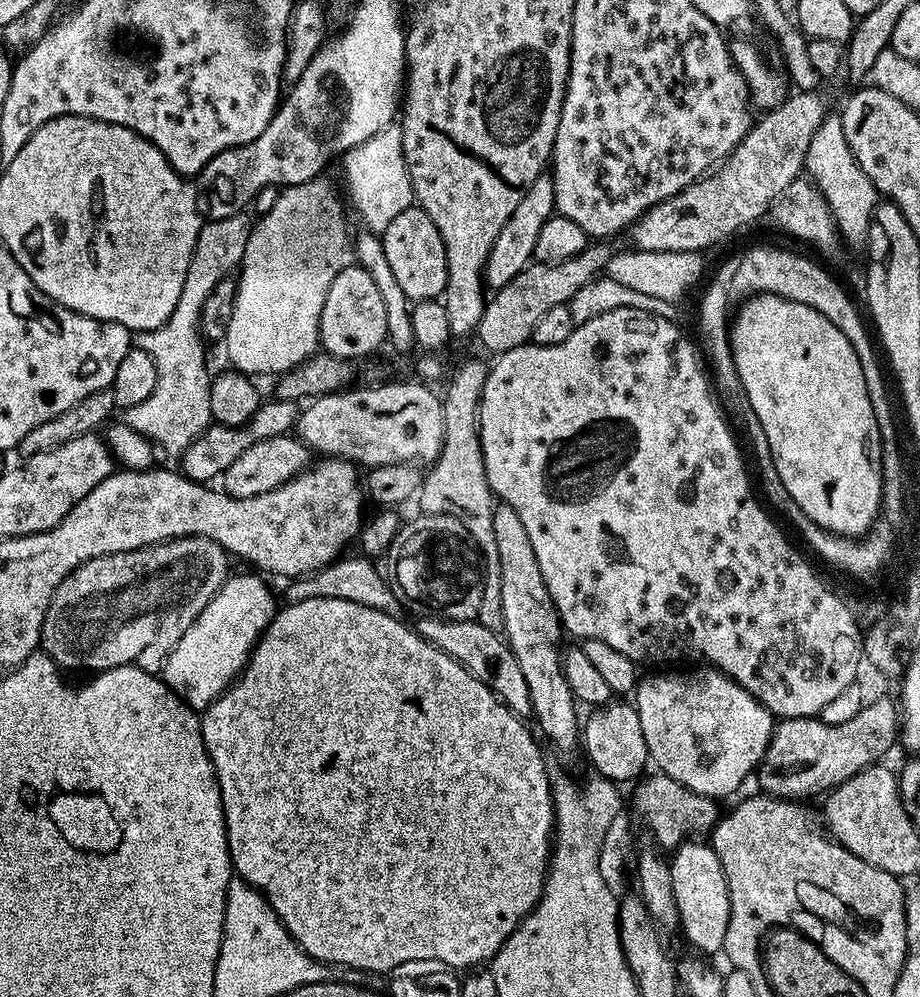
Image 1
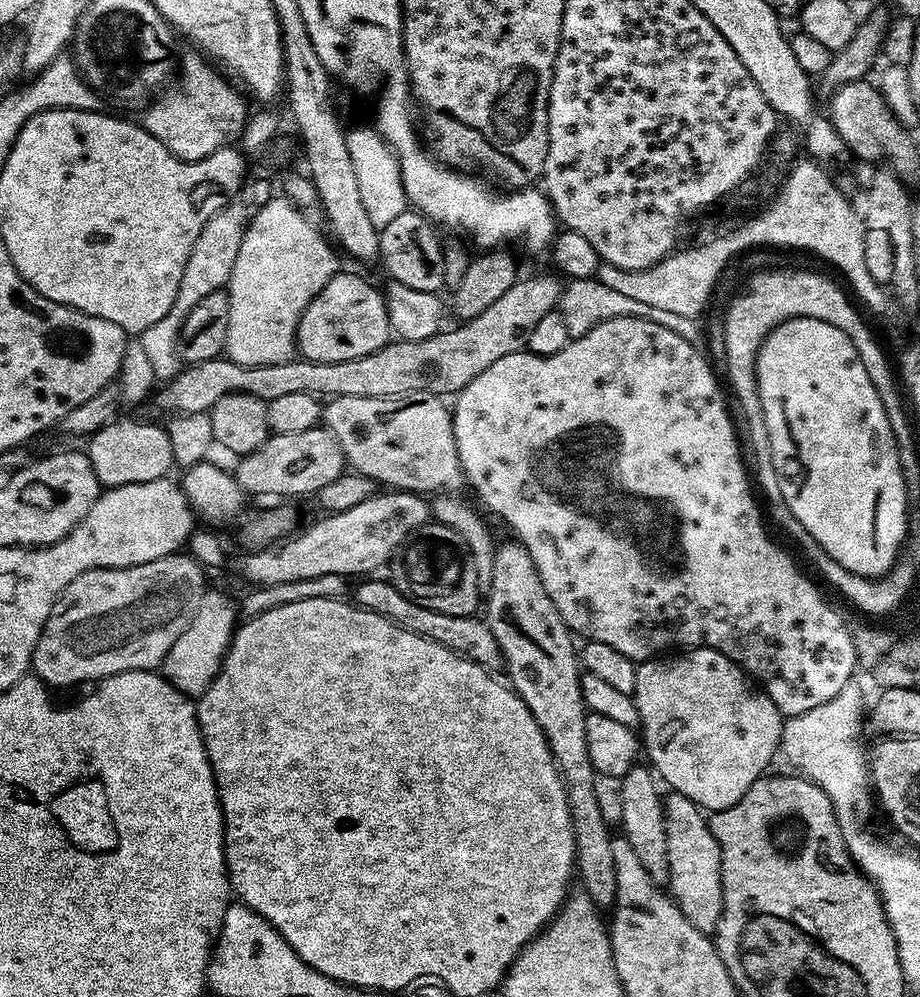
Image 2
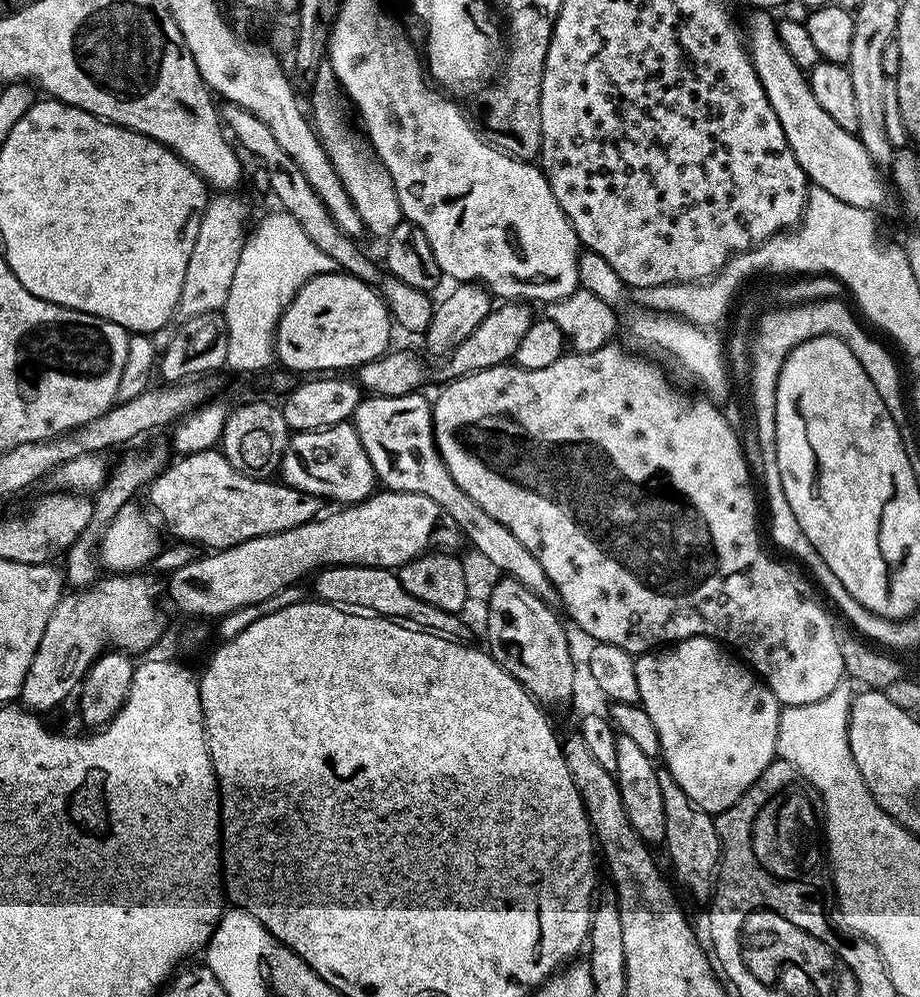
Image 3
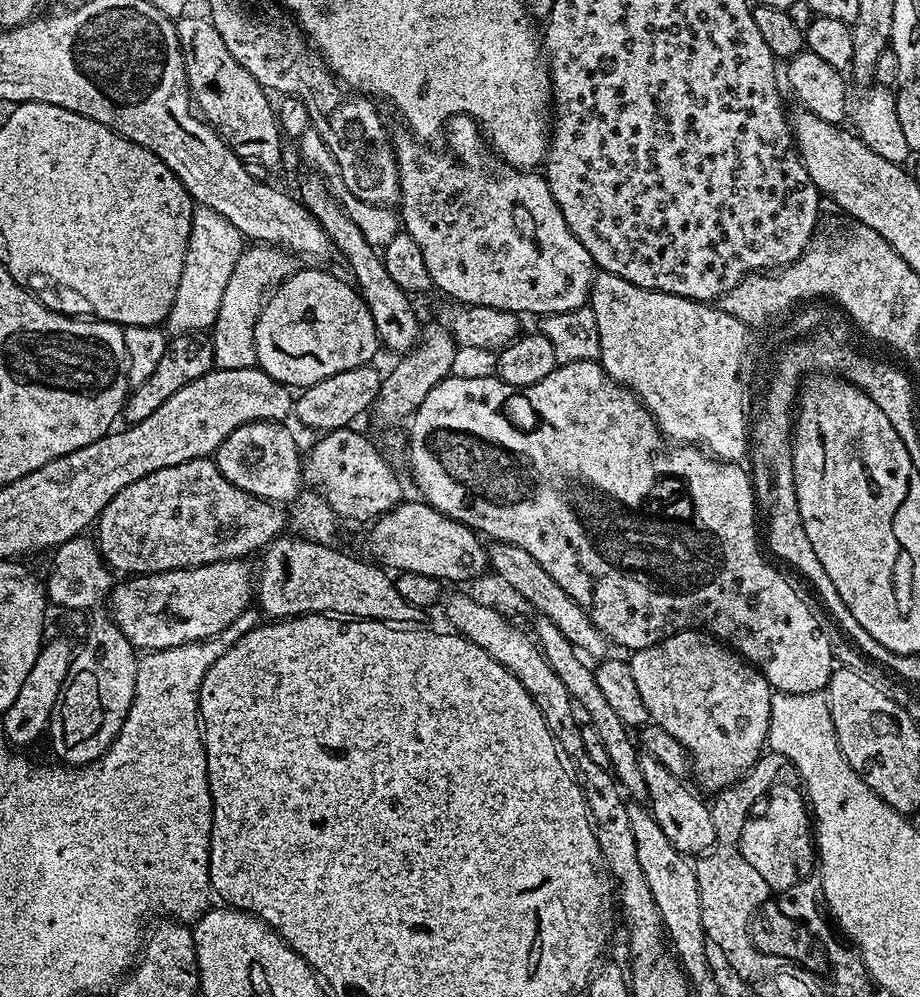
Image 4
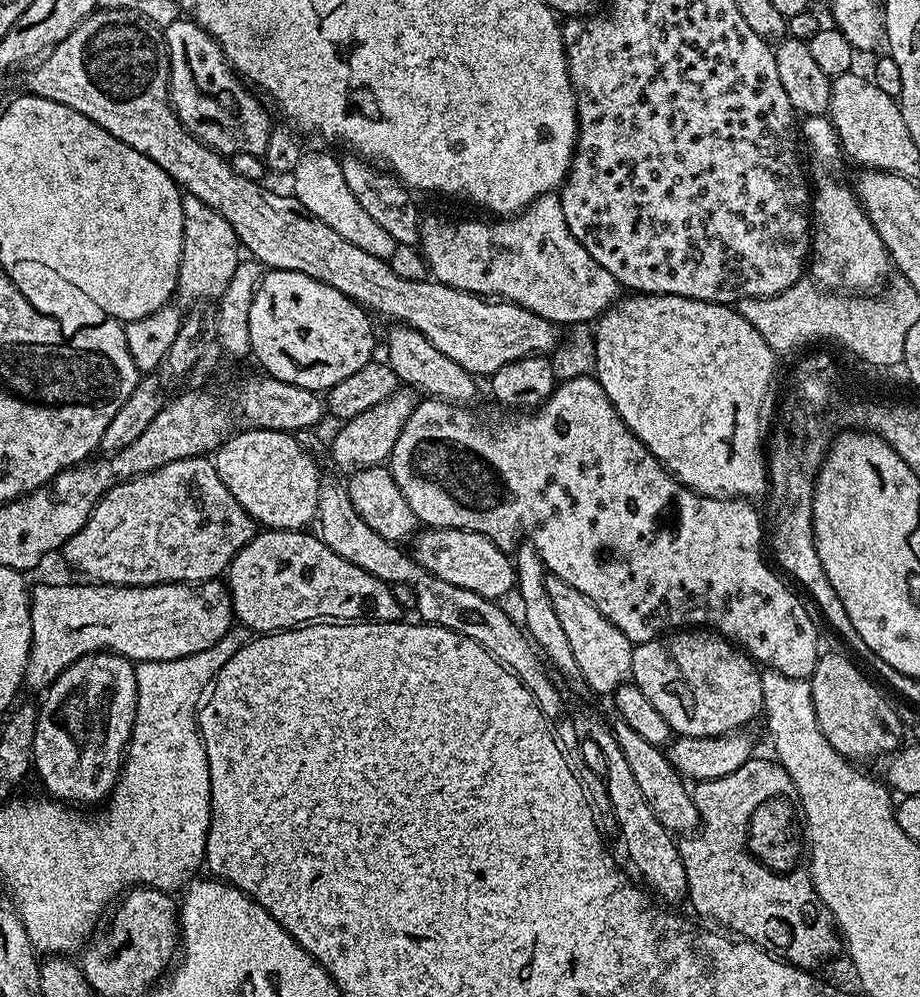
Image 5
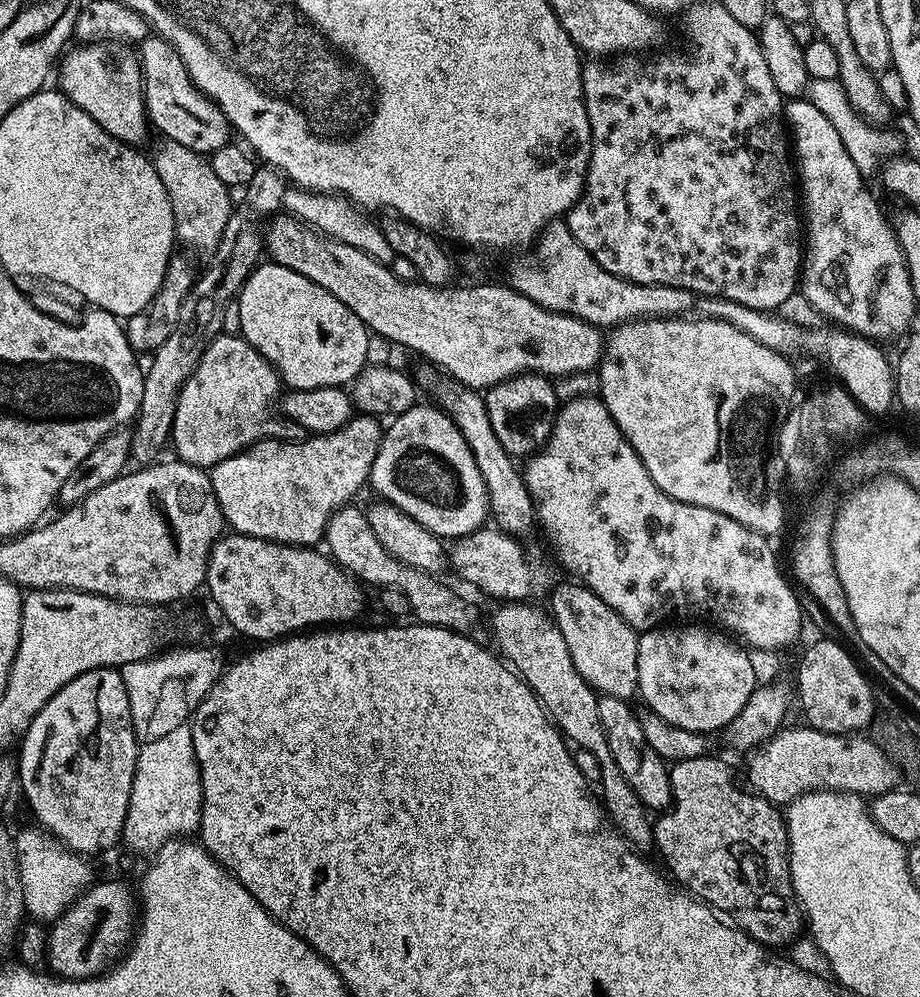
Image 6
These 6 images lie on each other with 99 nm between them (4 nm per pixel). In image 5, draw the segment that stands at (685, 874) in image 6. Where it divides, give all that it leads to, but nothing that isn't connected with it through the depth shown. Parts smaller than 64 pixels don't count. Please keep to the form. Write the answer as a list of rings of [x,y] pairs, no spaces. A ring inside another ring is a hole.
[[[753,758],[748,760],[742,766],[738,766],[738,770],[734,770],[734,774],[726,774],[726,778],[714,778],[713,780],[699,781],[691,789],[692,797],[698,808],[700,815],[700,827],[695,834],[688,834],[679,841],[680,857],[682,858],[682,866],[686,868],[686,882],[688,883],[687,903],[692,903],[692,908],[700,916],[709,916],[712,920],[717,920],[729,933],[735,934],[737,937],[749,940],[752,944],[764,948],[767,952],[775,954],[777,957],[783,958],[790,964],[795,964],[797,968],[805,970],[816,970],[819,964],[824,964],[827,960],[832,960],[836,955],[842,952],[842,937],[837,929],[836,920],[832,917],[832,911],[822,902],[822,898],[816,892],[816,887],[812,884],[811,871],[793,870],[787,874],[781,874],[779,871],[773,870],[767,864],[761,864],[755,855],[750,854],[748,846],[748,825],[751,821],[754,810],[758,810],[758,806],[762,806],[762,802],[766,802],[774,795],[788,794],[793,791],[792,779],[790,774],[775,759],[759,760]]]

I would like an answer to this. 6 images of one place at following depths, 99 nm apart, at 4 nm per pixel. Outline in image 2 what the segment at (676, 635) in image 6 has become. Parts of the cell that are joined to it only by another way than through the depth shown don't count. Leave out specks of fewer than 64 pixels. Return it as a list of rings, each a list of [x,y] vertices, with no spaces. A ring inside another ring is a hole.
[[[694,648],[687,654],[677,656],[680,656],[677,660],[653,658],[636,664],[636,689],[634,695],[638,706],[638,714],[640,715],[642,748],[646,756],[648,752],[649,758],[652,759],[650,764],[655,775],[665,785],[668,783],[667,787],[671,791],[690,798],[701,810],[707,810],[709,813],[721,812],[730,806],[734,806],[734,802],[738,802],[738,798],[742,798],[742,794],[746,794],[746,790],[750,790],[750,786],[754,786],[757,778],[769,771],[768,763],[780,752],[780,735],[784,729],[785,717],[778,710],[778,706],[774,706],[772,699],[765,694],[763,687],[757,686],[752,677],[726,654],[722,654],[713,648]]]

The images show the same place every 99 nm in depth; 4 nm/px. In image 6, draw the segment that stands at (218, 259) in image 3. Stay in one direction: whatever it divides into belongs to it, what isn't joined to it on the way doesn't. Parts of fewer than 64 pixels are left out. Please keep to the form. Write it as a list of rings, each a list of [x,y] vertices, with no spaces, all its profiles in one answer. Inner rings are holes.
[[[160,138],[157,141],[156,149],[150,152],[150,159],[154,170],[158,170],[158,178],[162,178],[162,186],[166,186],[166,194],[170,194],[170,206],[176,219],[176,235],[193,248],[193,253],[211,254],[218,246],[222,230],[233,212],[233,193],[222,184],[201,153],[173,140]]]

